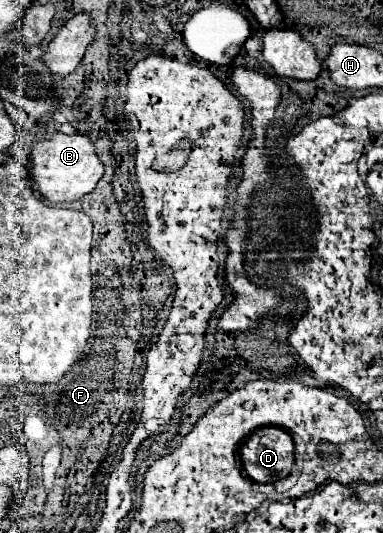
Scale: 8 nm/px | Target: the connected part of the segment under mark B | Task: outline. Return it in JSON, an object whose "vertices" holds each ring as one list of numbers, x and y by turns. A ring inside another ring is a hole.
{"vertices":[[56,133,52,139,38,141,32,147,32,169,30,179,38,191,52,203,76,201,96,189,96,183,104,175,104,165,96,155,92,141,86,135,64,135]]}

